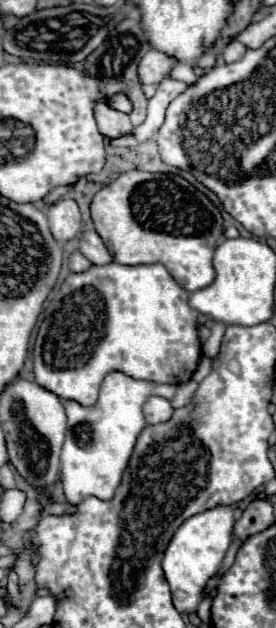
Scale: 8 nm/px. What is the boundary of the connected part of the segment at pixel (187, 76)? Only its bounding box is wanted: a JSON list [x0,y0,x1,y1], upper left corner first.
[172,63,198,83]

